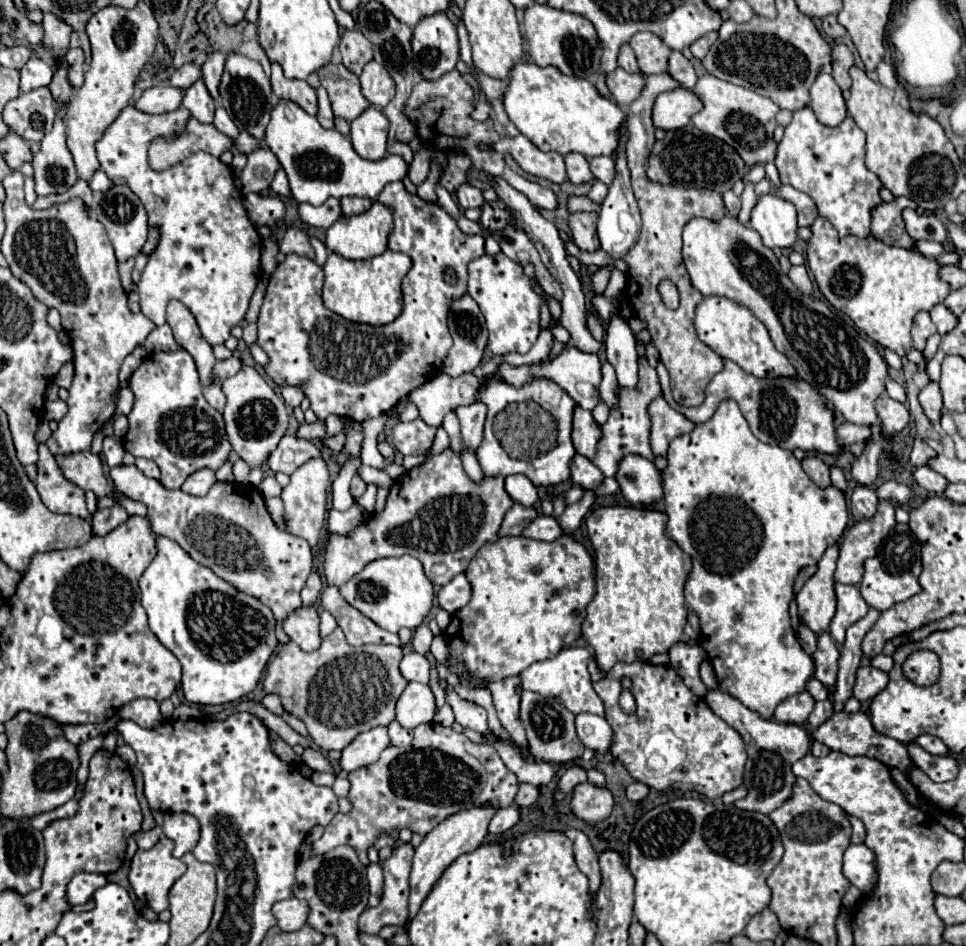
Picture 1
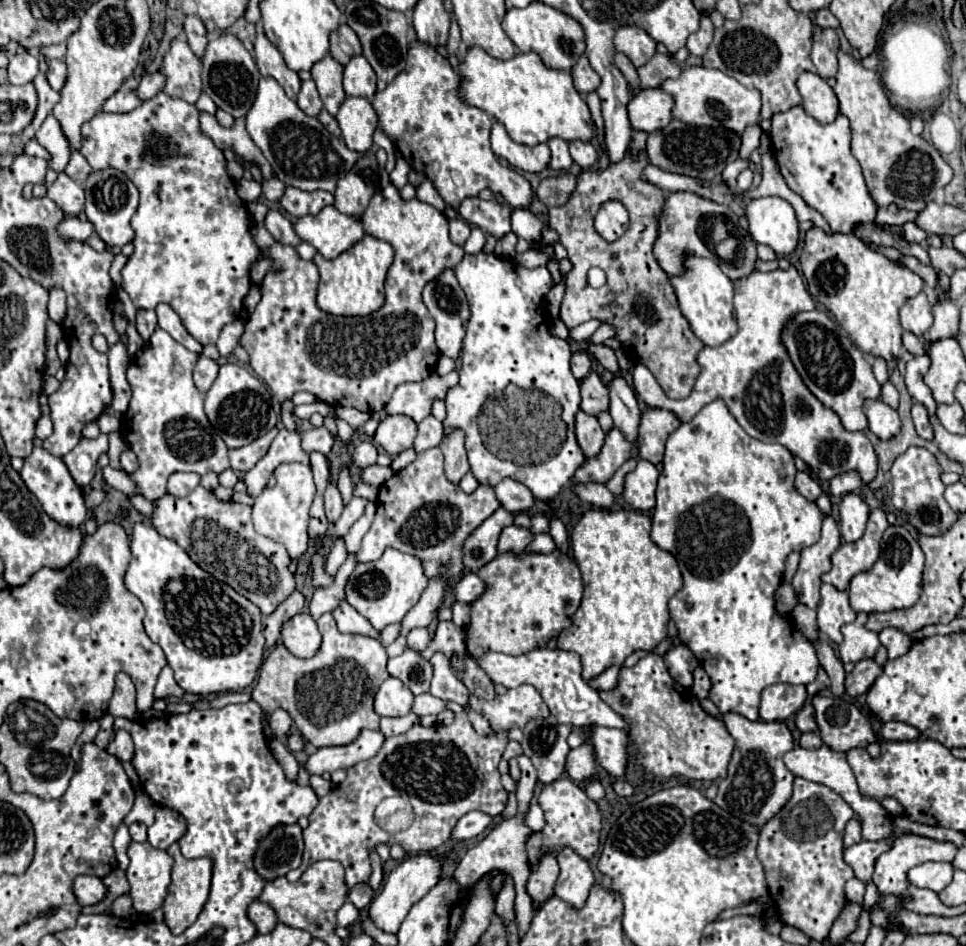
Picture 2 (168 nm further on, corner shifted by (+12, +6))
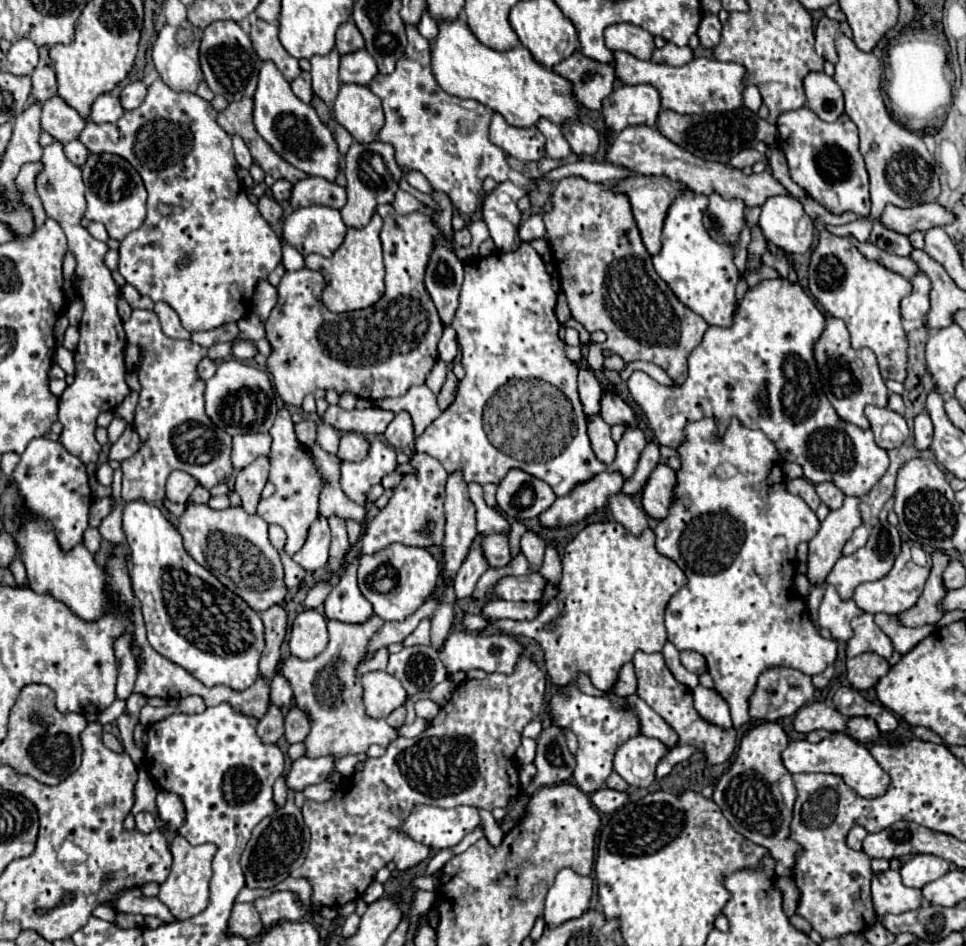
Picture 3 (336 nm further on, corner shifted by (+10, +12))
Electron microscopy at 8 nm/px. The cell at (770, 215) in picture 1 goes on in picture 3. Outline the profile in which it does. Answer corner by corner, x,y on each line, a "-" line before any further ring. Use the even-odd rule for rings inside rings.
775,195
769,197
761,205
761,215
759,215
759,227
765,235
767,241
775,243
777,247
785,249
787,253
805,253
811,249
813,243
813,221
811,217
803,211
803,205
799,199
791,195

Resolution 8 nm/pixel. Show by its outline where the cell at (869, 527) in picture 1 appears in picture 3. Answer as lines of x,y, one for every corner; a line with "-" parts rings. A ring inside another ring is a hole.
887,521
877,523
875,527
871,527
871,535
869,535
869,541
867,541
865,547
861,547
853,555
843,555
835,563
833,571
827,575
827,583
835,585
841,599
851,599
857,585
861,585
865,581
877,581
877,579
881,579
881,577
885,577
889,573
889,569
893,567
895,557
899,555
899,549
901,549
901,537
899,537
897,527
893,527

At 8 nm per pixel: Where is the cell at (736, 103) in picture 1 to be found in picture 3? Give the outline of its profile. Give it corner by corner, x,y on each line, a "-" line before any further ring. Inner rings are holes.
615,51
615,73
619,83
625,85
639,85
639,83
653,85
661,95
663,109
671,109
681,115
685,113
693,115
701,111
723,113
739,109
743,105
743,91
747,79
747,69
737,63
721,63
717,59
699,57
683,67
671,67
665,63
657,65
651,61
641,61
625,51

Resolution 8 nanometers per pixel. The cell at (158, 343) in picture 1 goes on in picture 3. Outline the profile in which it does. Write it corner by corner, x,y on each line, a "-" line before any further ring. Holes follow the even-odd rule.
125,285
123,289
121,289
121,295
125,297
125,301
133,307
133,309
153,309
153,301
149,299
149,297
145,297
145,295
141,295
135,287
131,287
131,285

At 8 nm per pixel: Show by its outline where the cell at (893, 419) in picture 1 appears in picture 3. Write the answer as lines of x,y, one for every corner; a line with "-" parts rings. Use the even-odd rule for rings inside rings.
867,405
865,415
871,423
871,431
875,433
875,441
879,447
895,449
905,441
909,427
907,427
903,415
891,411
887,407
877,407
877,405

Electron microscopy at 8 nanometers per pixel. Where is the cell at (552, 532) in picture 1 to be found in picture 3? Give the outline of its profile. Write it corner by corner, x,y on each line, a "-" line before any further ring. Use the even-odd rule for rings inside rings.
493,533
483,539
485,547
485,557
491,567
503,567
511,559
511,549
509,549
509,533

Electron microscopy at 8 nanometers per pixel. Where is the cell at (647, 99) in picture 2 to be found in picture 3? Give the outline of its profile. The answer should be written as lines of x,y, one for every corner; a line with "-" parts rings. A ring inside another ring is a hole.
621,85
605,99
601,115
617,133
625,127
647,125
655,127
661,111
661,95
649,85

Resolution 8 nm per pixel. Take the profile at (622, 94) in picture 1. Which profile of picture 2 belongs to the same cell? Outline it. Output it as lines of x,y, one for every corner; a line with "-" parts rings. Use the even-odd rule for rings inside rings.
579,57
579,61
573,65
571,69
571,77
573,77
573,83
575,83
575,89
581,93
581,95
587,95
587,93
593,93
597,91
599,87
599,75
591,69
587,57

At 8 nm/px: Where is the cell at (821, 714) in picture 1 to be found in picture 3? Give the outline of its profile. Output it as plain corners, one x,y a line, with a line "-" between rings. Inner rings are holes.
813,701
801,707
801,711
797,711
793,725
795,731
799,733
811,733
817,729
835,733
835,731
845,731
845,717
835,707
829,707
823,701

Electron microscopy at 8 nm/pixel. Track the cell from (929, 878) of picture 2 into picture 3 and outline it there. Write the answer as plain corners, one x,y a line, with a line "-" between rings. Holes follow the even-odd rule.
917,853
909,857
901,867
901,877
907,887
925,887
949,871
949,863
937,855

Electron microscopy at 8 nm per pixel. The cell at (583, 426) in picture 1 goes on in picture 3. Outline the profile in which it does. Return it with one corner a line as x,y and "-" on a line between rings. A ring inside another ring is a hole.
589,415
587,435
597,459
605,465
611,465
615,459
615,443
611,439
611,427
601,419
601,415

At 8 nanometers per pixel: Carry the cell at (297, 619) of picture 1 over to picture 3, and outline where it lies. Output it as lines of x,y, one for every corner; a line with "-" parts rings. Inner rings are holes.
315,609
301,611
293,625
291,625
291,637
289,647
291,653
299,659
313,659
327,647
327,619
317,613

